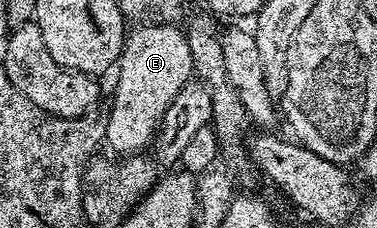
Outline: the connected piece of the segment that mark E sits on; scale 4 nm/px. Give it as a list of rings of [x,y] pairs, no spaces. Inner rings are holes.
[[[148,22],[137,32],[127,33],[124,49],[120,52],[118,67],[115,69],[116,93],[112,96],[112,109],[108,112],[108,120],[104,124],[104,140],[116,152],[124,154],[140,154],[144,147],[153,143],[160,127],[160,119],[166,114],[168,107],[178,98],[178,90],[193,79],[190,46],[187,45],[185,33],[172,22]]]

